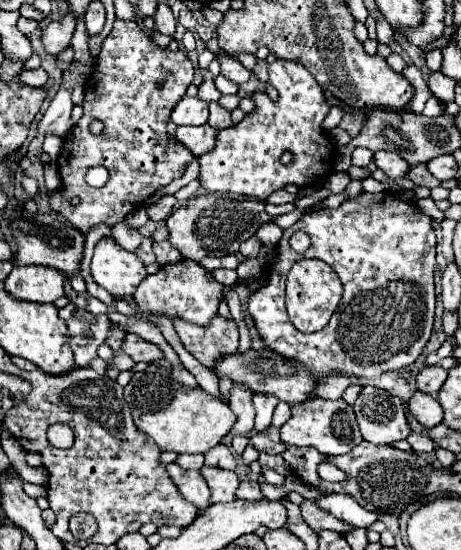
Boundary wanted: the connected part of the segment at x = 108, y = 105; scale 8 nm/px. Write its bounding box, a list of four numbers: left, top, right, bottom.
[49,19,193,233]

